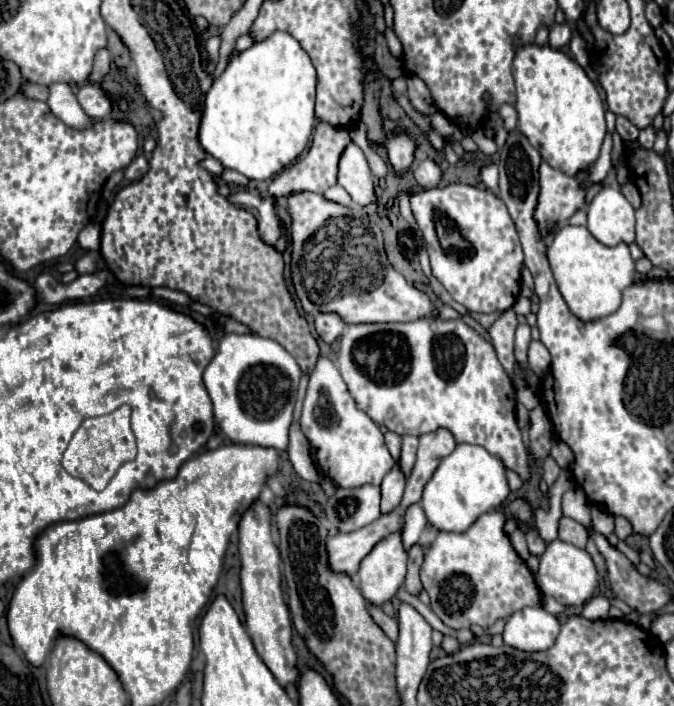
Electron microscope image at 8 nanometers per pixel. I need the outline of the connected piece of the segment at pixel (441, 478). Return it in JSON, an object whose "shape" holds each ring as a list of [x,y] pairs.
{"shape":[[[458,444],[452,454],[440,460],[434,476],[422,494],[422,508],[436,530],[464,532],[480,514],[498,508],[510,494],[506,466],[498,456],[476,444]]]}

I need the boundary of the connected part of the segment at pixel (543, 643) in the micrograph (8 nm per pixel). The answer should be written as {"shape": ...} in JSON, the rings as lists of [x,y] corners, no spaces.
{"shape":[[[522,608],[506,620],[502,638],[506,646],[524,652],[542,652],[554,644],[558,632],[560,622],[544,608]]]}

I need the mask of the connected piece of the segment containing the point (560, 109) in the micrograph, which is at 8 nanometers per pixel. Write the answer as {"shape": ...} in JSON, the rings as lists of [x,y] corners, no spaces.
{"shape":[[[514,38],[514,80],[516,80],[516,112],[518,112],[518,128],[524,136],[528,136],[530,144],[540,152],[548,164],[554,168],[560,168],[562,172],[568,172],[574,176],[578,170],[590,168],[598,156],[600,146],[606,134],[606,122],[604,122],[604,100],[594,86],[594,82],[588,78],[584,68],[566,52],[556,50],[548,44],[522,44],[520,38]]]}

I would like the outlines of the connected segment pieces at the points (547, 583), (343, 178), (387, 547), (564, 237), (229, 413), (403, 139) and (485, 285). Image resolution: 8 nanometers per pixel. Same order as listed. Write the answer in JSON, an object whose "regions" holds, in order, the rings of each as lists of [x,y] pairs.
{"regions":[[[[558,538],[554,542],[550,542],[546,546],[544,554],[540,556],[540,568],[538,568],[536,576],[540,582],[540,590],[546,596],[556,598],[564,606],[586,604],[594,596],[594,590],[598,586],[598,572],[596,572],[596,566],[592,562],[592,556],[586,550],[582,550],[574,544],[562,542]]],[[[350,142],[338,162],[338,184],[352,196],[358,206],[366,206],[374,200],[374,176],[368,168],[364,152]]],[[[400,532],[382,538],[360,564],[358,586],[362,596],[376,606],[390,600],[404,584],[406,560],[408,552],[402,544]]],[[[566,224],[554,234],[548,248],[548,262],[560,294],[564,296],[570,312],[580,320],[598,320],[616,312],[622,300],[622,290],[634,282],[636,274],[628,244],[620,242],[616,246],[604,246],[588,232],[586,226],[572,224]]],[[[226,334],[216,350],[216,356],[204,370],[204,384],[212,398],[214,418],[220,430],[236,444],[260,444],[280,452],[286,450],[302,376],[294,356],[278,342],[258,334]]],[[[396,132],[388,144],[386,144],[386,150],[388,150],[388,160],[390,160],[390,166],[394,168],[394,172],[398,176],[402,176],[404,172],[410,170],[412,162],[414,162],[414,152],[416,152],[418,144],[416,140],[408,134],[408,132]]],[[[448,186],[410,194],[410,208],[424,234],[434,278],[448,294],[472,312],[506,312],[520,294],[524,254],[504,202],[490,190]]]]}

